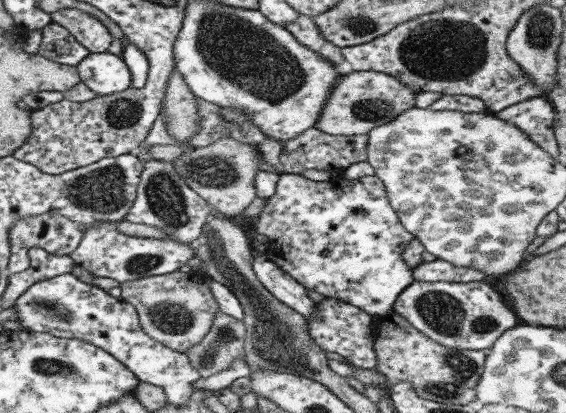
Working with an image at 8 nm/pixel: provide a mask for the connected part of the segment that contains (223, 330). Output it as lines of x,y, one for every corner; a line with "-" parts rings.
220,310
215,313
213,326
205,338
189,349
185,356
200,378
231,368
235,359
245,361
246,328
242,321

